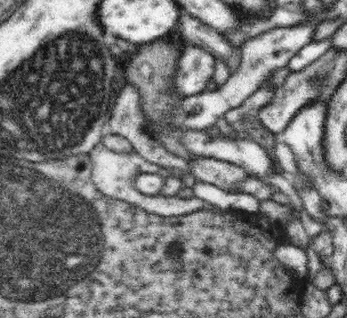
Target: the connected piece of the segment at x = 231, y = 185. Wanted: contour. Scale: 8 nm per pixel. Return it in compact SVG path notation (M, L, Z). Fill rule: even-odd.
M198 157L188 163L196 179L228 193L239 193L239 183L249 177L244 168L216 158Z

